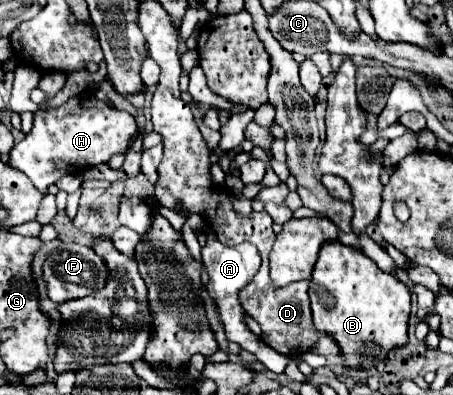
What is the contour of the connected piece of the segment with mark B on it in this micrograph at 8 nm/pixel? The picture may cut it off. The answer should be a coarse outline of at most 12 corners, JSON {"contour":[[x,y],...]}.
{"contour":[[327,240],[313,324],[347,366],[407,342],[411,296],[357,246]]}

